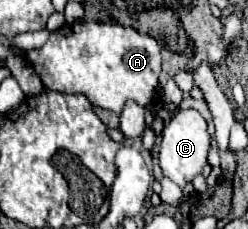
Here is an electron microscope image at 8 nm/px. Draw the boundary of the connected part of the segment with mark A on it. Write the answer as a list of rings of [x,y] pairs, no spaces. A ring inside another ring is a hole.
[[[73,22],[65,24],[63,28],[51,32],[49,40],[37,50],[21,50],[27,56],[33,70],[43,80],[45,88],[63,92],[63,94],[83,94],[87,100],[99,108],[107,108],[111,112],[121,112],[127,100],[137,102],[139,106],[147,108],[155,94],[157,94],[157,78],[161,74],[161,46],[155,38],[147,34],[139,34],[133,28],[125,28],[121,24],[99,24],[99,22]]]

